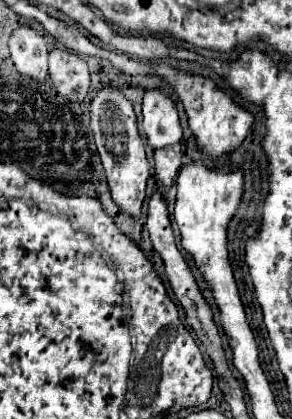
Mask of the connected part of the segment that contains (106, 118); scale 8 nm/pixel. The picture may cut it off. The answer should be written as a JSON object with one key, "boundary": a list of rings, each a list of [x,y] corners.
{"boundary":[[[103,87],[91,101],[91,129],[95,135],[95,145],[103,161],[107,183],[113,201],[121,211],[133,219],[141,217],[141,205],[145,201],[145,185],[149,177],[149,163],[145,157],[145,147],[137,131],[137,119],[131,101],[127,101],[117,89]]]}

